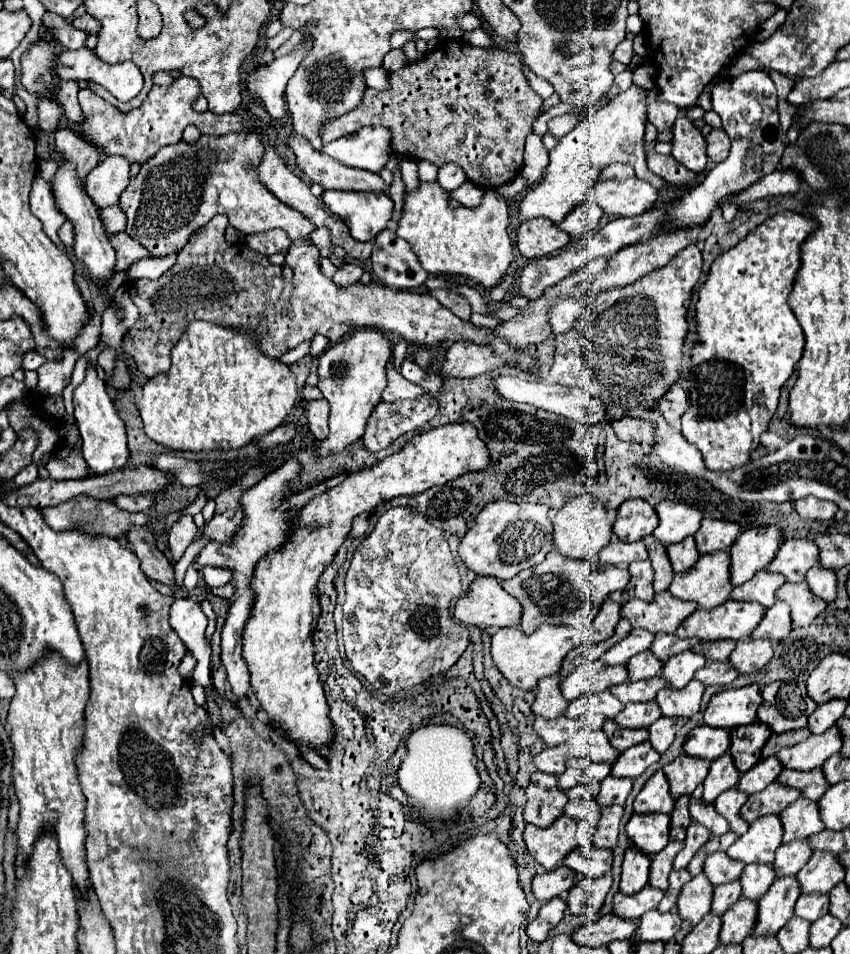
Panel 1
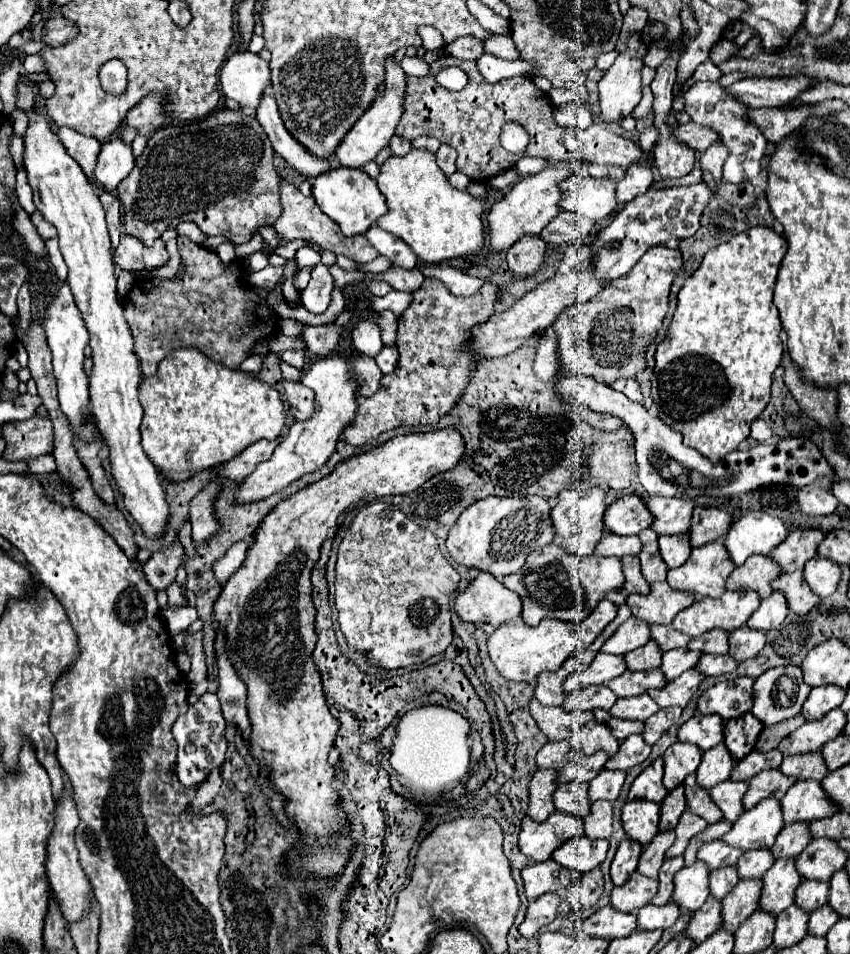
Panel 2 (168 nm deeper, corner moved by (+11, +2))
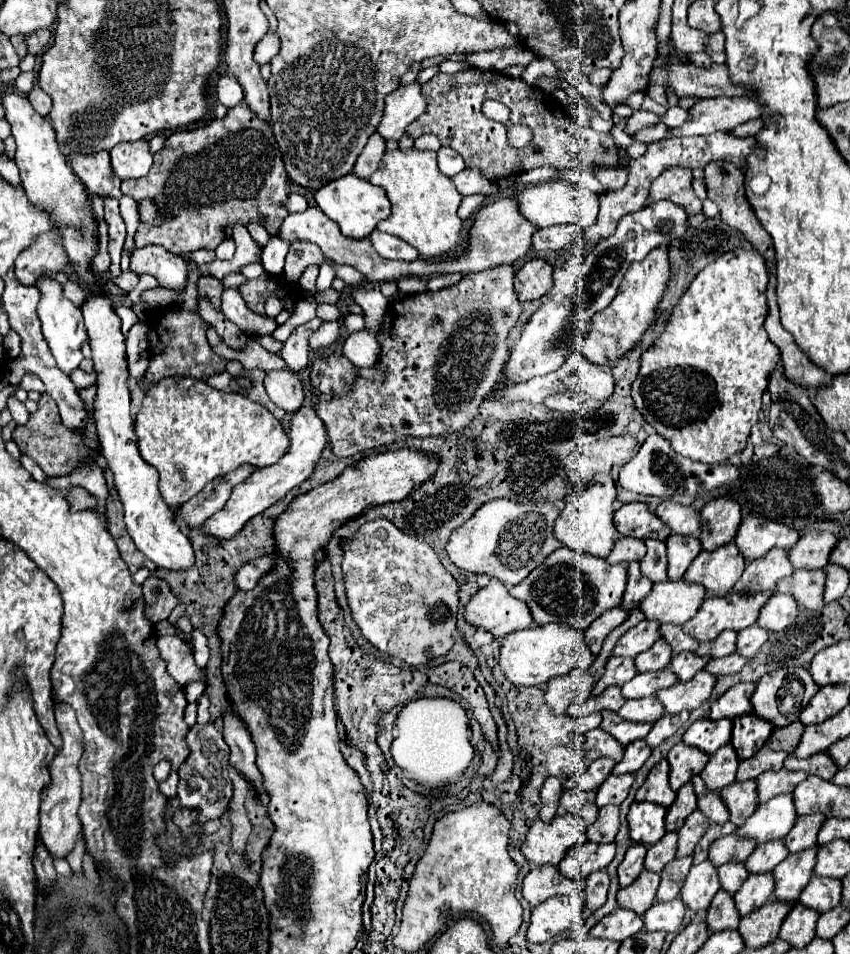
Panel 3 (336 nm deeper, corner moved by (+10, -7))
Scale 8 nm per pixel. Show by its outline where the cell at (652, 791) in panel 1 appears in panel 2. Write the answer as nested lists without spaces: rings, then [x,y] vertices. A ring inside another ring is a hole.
[[[657,757],[631,785],[629,801],[649,799],[661,803],[669,791],[663,787],[663,759]]]

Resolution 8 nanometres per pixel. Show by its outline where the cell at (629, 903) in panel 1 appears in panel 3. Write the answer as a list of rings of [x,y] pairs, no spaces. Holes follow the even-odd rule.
[[[642,870],[634,884],[630,884],[628,888],[622,888],[618,892],[618,906],[626,908],[626,910],[632,910],[638,916],[642,916],[654,904],[658,884],[660,884],[658,874]]]

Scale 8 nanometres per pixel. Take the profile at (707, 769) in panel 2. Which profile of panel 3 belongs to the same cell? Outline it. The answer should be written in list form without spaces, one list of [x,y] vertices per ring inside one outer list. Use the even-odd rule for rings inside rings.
[[[730,744],[722,746],[714,756],[710,756],[708,764],[700,772],[700,778],[704,780],[706,788],[712,792],[718,792],[720,788],[732,784],[736,780],[736,768],[738,768],[738,756],[734,754],[734,748]]]

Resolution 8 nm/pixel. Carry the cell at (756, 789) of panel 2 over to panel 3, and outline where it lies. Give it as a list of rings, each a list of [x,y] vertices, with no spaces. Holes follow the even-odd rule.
[[[782,768],[778,772],[760,774],[756,778],[760,804],[768,802],[770,798],[774,798],[778,794],[790,794],[802,780],[806,780],[806,774],[802,774],[802,772],[790,772],[786,768]]]

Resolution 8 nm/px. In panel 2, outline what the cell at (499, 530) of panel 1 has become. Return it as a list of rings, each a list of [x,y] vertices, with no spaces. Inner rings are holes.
[[[539,495],[529,497],[485,497],[475,501],[449,529],[447,551],[451,559],[465,565],[487,571],[499,581],[505,575],[517,573],[531,551],[545,547],[553,541],[555,531],[551,525],[551,505]]]

